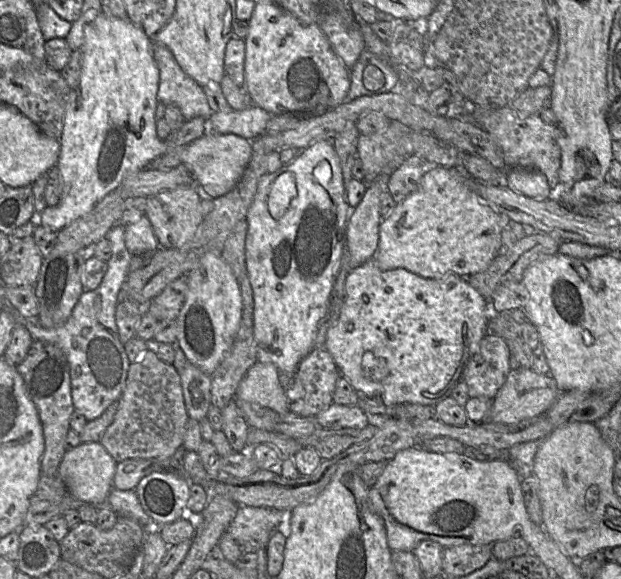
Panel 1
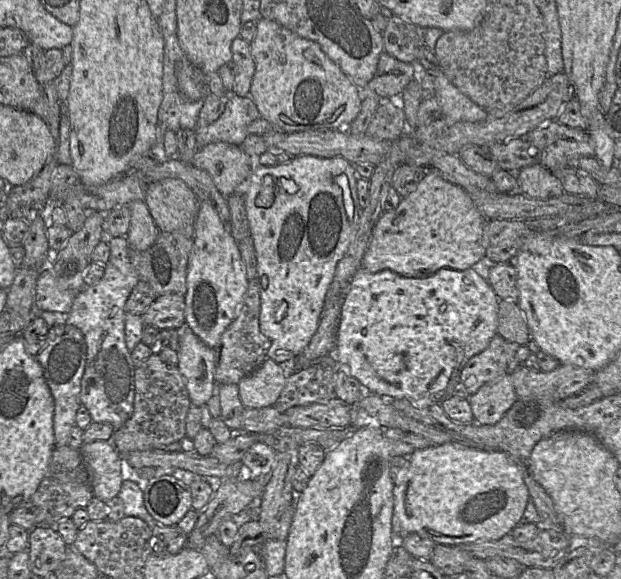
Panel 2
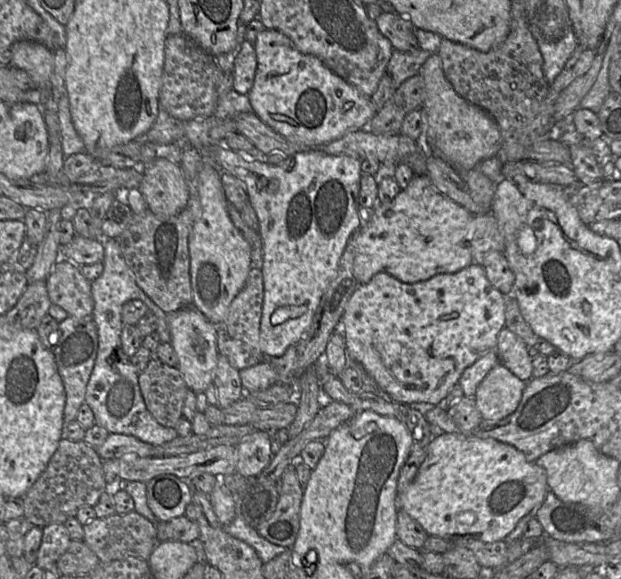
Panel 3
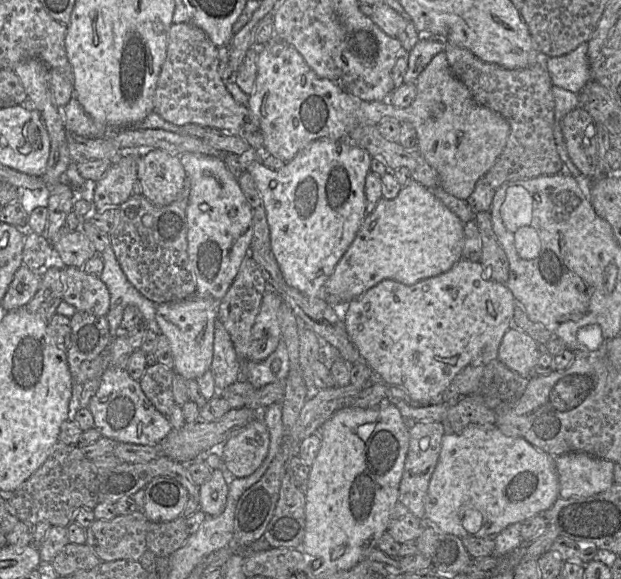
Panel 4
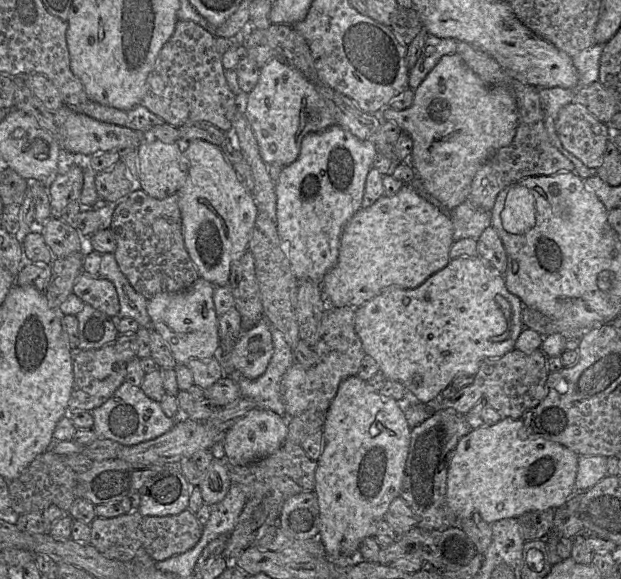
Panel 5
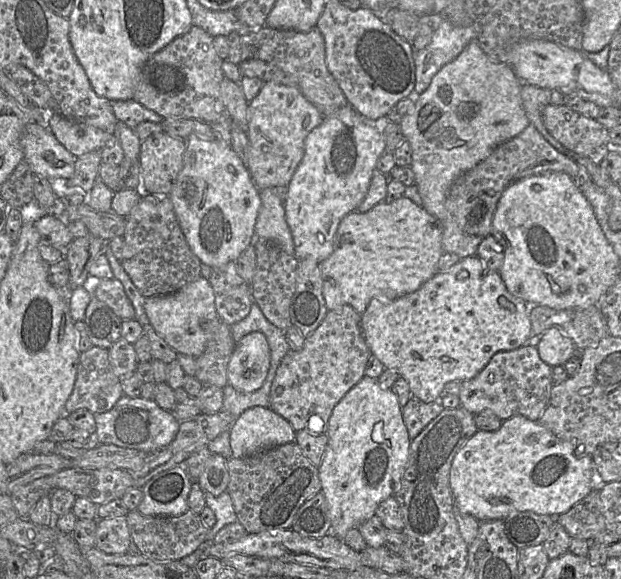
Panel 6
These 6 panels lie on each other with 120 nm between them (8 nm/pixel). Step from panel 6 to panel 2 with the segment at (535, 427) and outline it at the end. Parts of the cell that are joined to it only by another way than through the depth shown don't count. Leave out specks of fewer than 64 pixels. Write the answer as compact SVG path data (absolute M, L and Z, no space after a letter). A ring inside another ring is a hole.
M453 443L413 451L408 466L396 475L393 496L395 540L415 532L442 545L502 538L517 525L530 497L520 469L505 452Z

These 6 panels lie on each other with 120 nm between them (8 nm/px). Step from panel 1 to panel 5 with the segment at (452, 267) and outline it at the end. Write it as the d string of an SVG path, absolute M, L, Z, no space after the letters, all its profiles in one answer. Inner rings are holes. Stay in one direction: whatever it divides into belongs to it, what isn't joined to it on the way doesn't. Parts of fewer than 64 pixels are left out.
M410 184L394 196L381 196L371 207L357 211L342 231L337 263L322 279L327 306L357 309L388 287L420 286L449 263L453 232L449 214L418 195Z

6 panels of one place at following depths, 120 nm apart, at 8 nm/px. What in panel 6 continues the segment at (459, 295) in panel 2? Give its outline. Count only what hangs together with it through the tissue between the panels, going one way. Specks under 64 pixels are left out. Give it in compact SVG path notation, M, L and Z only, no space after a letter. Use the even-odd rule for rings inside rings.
M477 254L438 271L412 293L394 300L374 297L361 314L361 329L371 354L382 362L385 369L394 370L405 378L411 396L425 403L438 401L446 383L475 377L497 352L525 345L532 332L526 302L512 295L499 271L488 269Z

